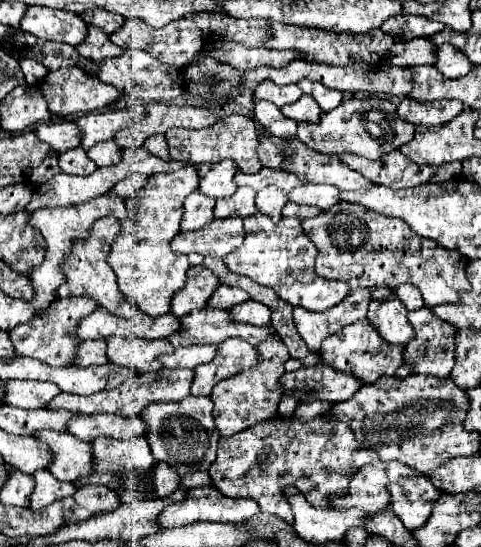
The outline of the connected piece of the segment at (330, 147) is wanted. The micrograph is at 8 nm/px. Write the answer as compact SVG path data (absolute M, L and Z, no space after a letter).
M369 97L369 99L349 99L343 101L337 109L321 113L321 121L317 125L299 123L297 137L311 149L325 155L357 155L365 159L379 159L381 155L399 149L401 145L413 139L415 127L405 123L397 115L397 107L391 101Z

